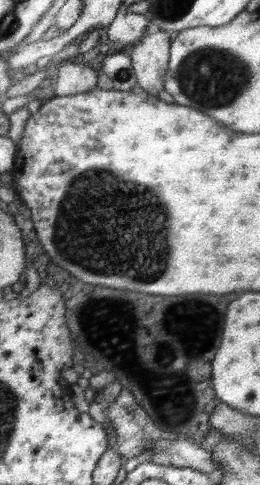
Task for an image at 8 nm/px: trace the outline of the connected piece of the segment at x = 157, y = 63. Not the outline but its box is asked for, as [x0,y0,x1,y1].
[130,30,171,96]

